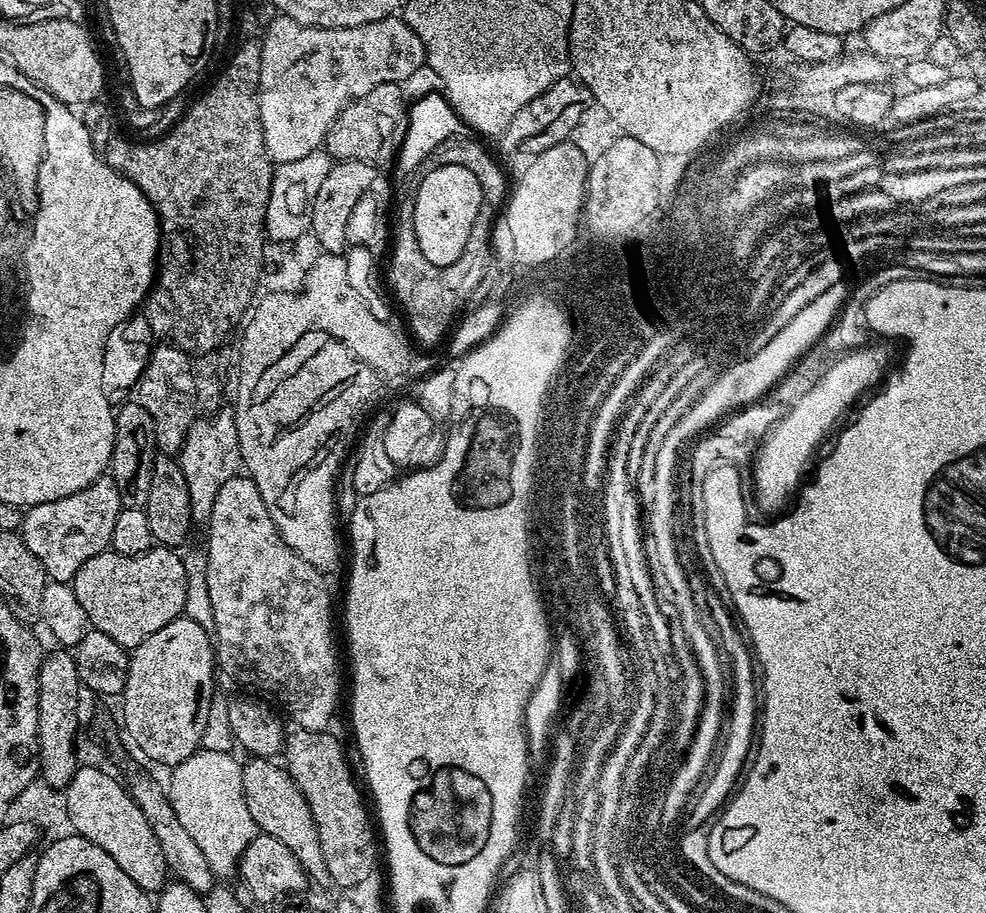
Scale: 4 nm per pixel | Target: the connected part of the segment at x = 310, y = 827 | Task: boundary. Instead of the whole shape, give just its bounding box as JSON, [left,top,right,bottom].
[242,755,332,885]

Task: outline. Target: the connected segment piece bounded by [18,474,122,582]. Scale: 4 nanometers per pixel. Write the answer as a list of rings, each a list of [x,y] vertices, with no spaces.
[[[105,474],[90,482],[90,486],[74,494],[66,494],[66,498],[42,502],[27,509],[18,531],[30,554],[34,554],[34,558],[38,558],[43,566],[48,580],[71,582],[86,558],[94,558],[94,554],[109,551],[114,521],[118,519],[121,507],[118,486],[112,481],[111,475]]]

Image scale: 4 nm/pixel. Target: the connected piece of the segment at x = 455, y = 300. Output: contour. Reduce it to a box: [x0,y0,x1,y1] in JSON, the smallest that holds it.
[386,191,466,348]

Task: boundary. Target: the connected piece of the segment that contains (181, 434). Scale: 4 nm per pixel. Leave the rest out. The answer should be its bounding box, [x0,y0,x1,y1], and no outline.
[135,342,201,456]

